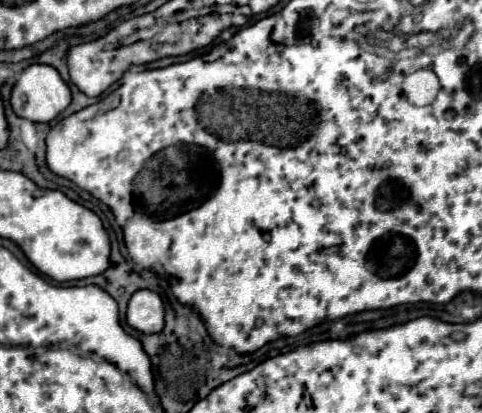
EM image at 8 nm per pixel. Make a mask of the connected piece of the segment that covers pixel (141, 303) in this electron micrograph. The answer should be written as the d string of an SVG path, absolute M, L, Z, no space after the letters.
M141 289L135 291L127 305L127 323L131 329L151 335L163 329L163 301L157 293Z

